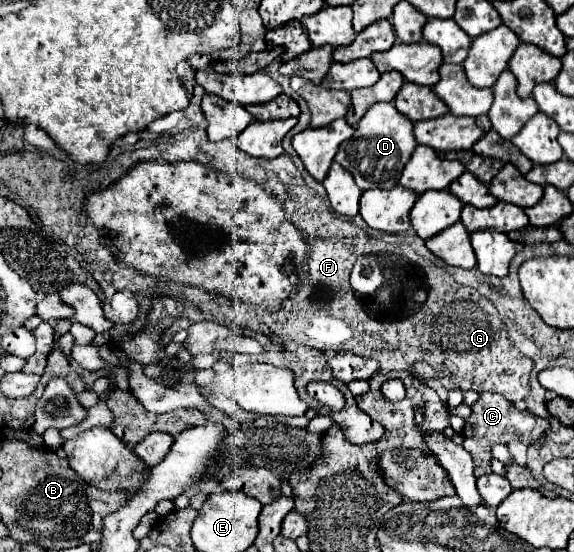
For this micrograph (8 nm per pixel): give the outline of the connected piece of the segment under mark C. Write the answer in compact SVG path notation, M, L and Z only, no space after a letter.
M482 392L480 398L470 406L472 414L464 424L464 448L472 454L474 460L474 474L476 478L492 472L490 470L490 448L496 442L512 442L512 440L522 440L526 444L534 444L542 438L542 434L548 430L548 420L534 416L530 412L520 412L514 408L512 402L508 402L504 396L500 394L492 394L492 392Z

